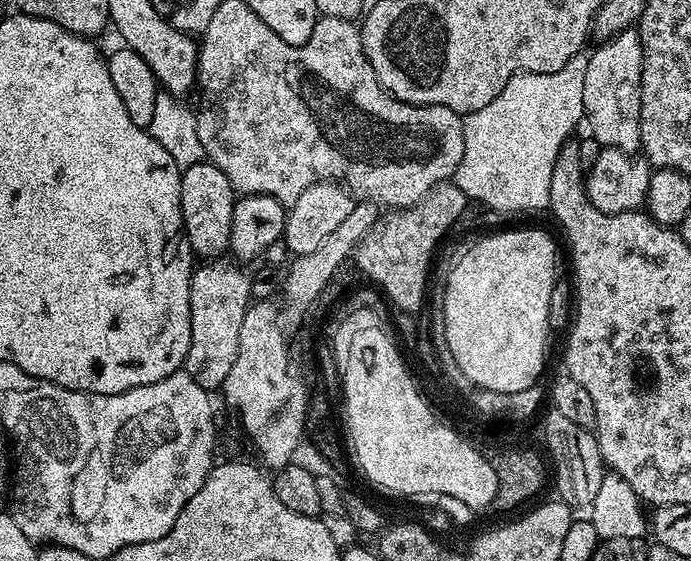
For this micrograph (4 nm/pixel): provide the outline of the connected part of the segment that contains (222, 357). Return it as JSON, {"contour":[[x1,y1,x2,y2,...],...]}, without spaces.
{"contour":[[208,258,204,264,195,269,190,286,190,350,184,359,183,371,187,372,198,386,202,386,210,394,223,389,226,374,230,374,230,366,234,366,234,358,238,358,238,334,242,330,242,318,246,318,246,310,252,300,252,276,244,273,239,263,232,258]]}

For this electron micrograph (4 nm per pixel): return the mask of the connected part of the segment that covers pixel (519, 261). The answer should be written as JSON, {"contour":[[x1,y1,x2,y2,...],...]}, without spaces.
{"contour":[[540,228,496,232,472,244,446,272,444,325,446,342,458,370,478,388,491,392,517,392,537,383,544,372,544,347,548,344,548,311,556,288,556,244]]}

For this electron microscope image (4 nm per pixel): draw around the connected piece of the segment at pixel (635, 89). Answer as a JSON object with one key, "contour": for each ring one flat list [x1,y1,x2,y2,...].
{"contour":[[639,31,620,32,612,40,605,40,596,53,588,56,588,65,582,82,582,102,587,131,601,146,620,148,629,154,641,151,640,147,640,83,644,51]]}

